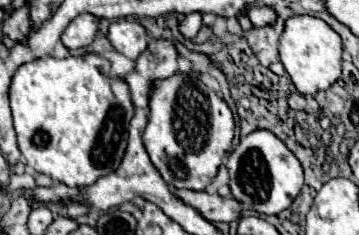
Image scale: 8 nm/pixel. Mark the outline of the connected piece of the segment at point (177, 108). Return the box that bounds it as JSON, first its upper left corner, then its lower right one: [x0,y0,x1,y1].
[143,74,233,190]

